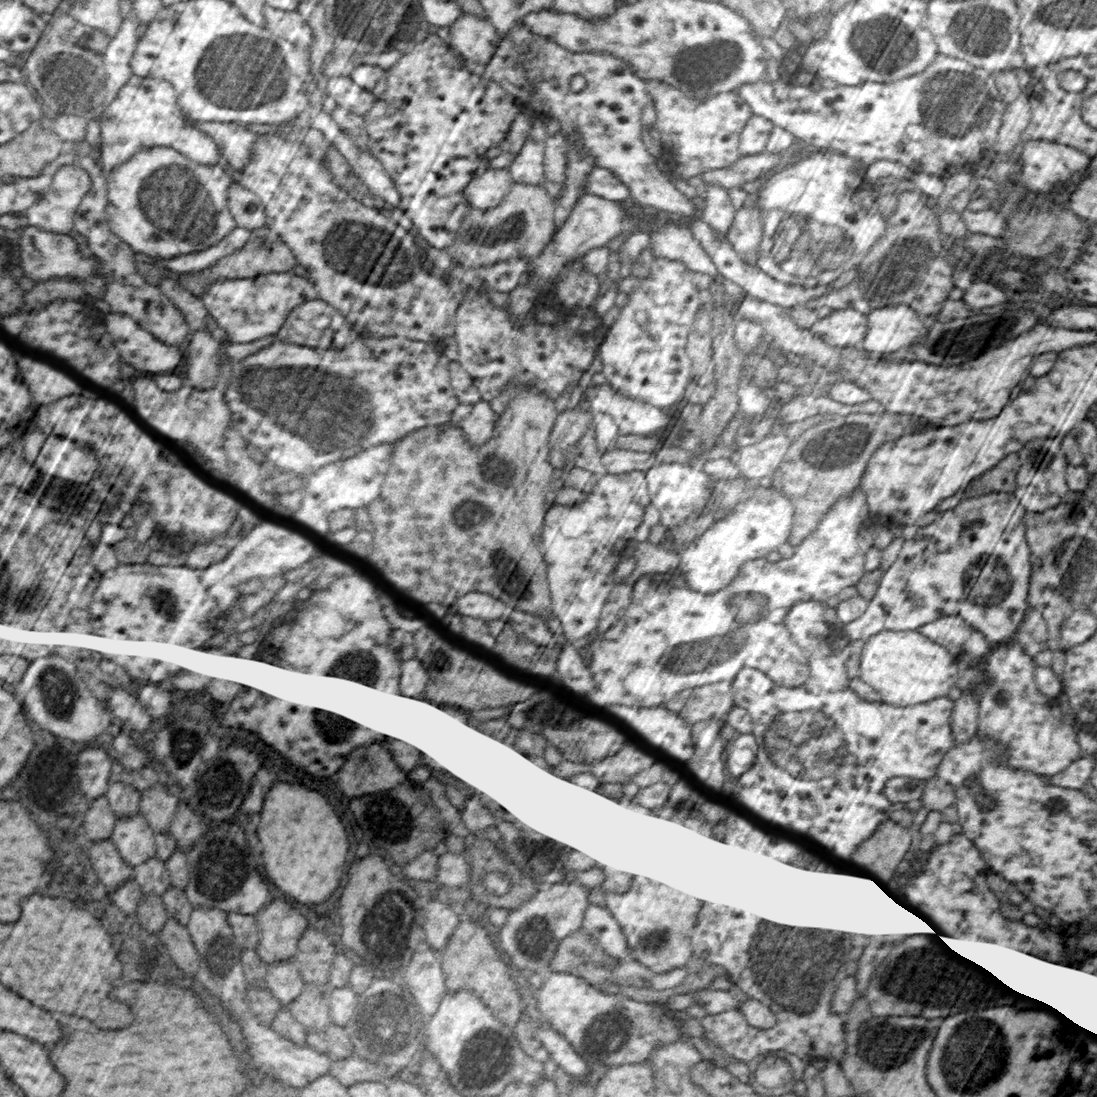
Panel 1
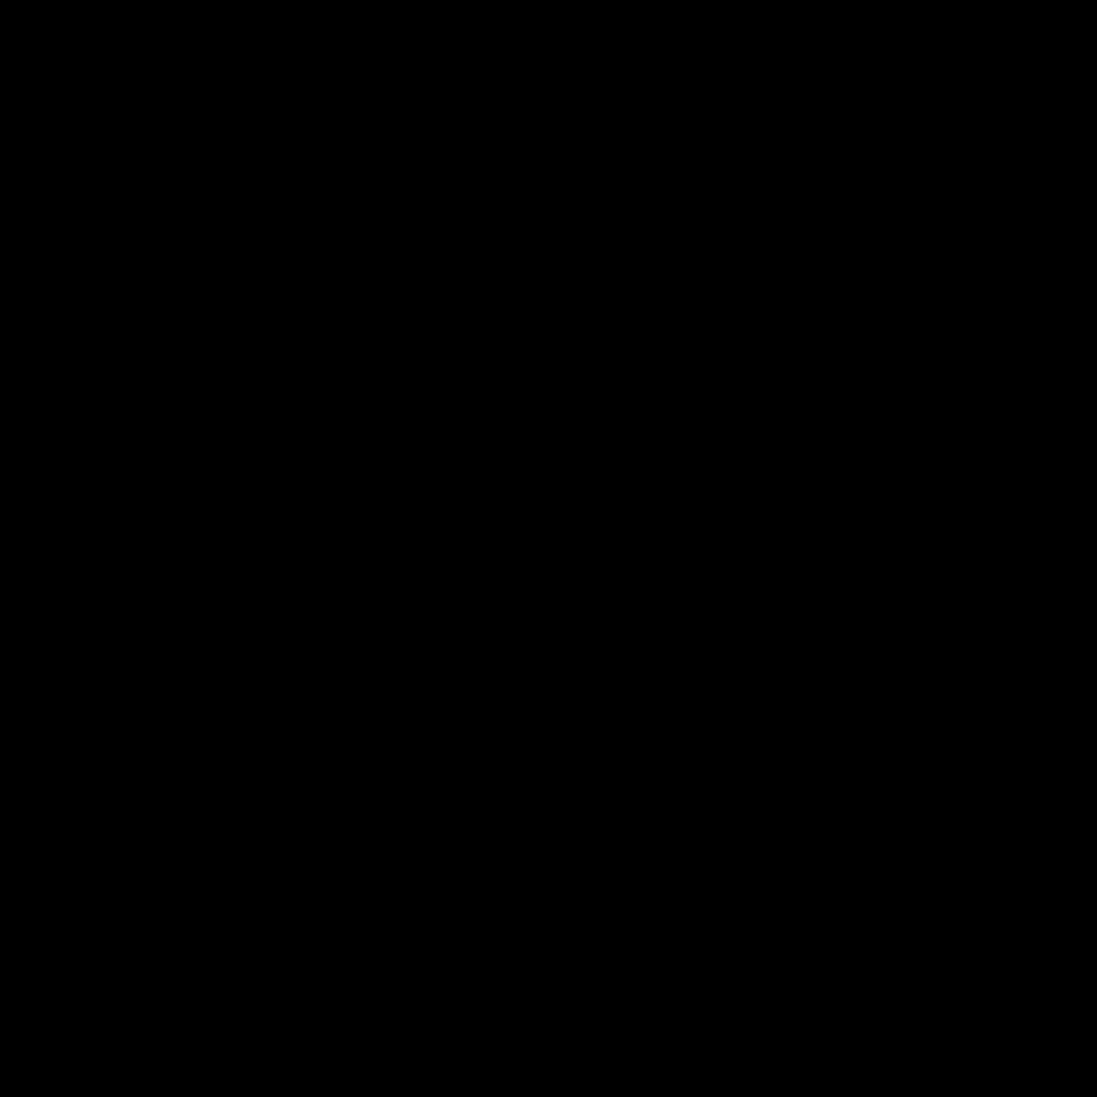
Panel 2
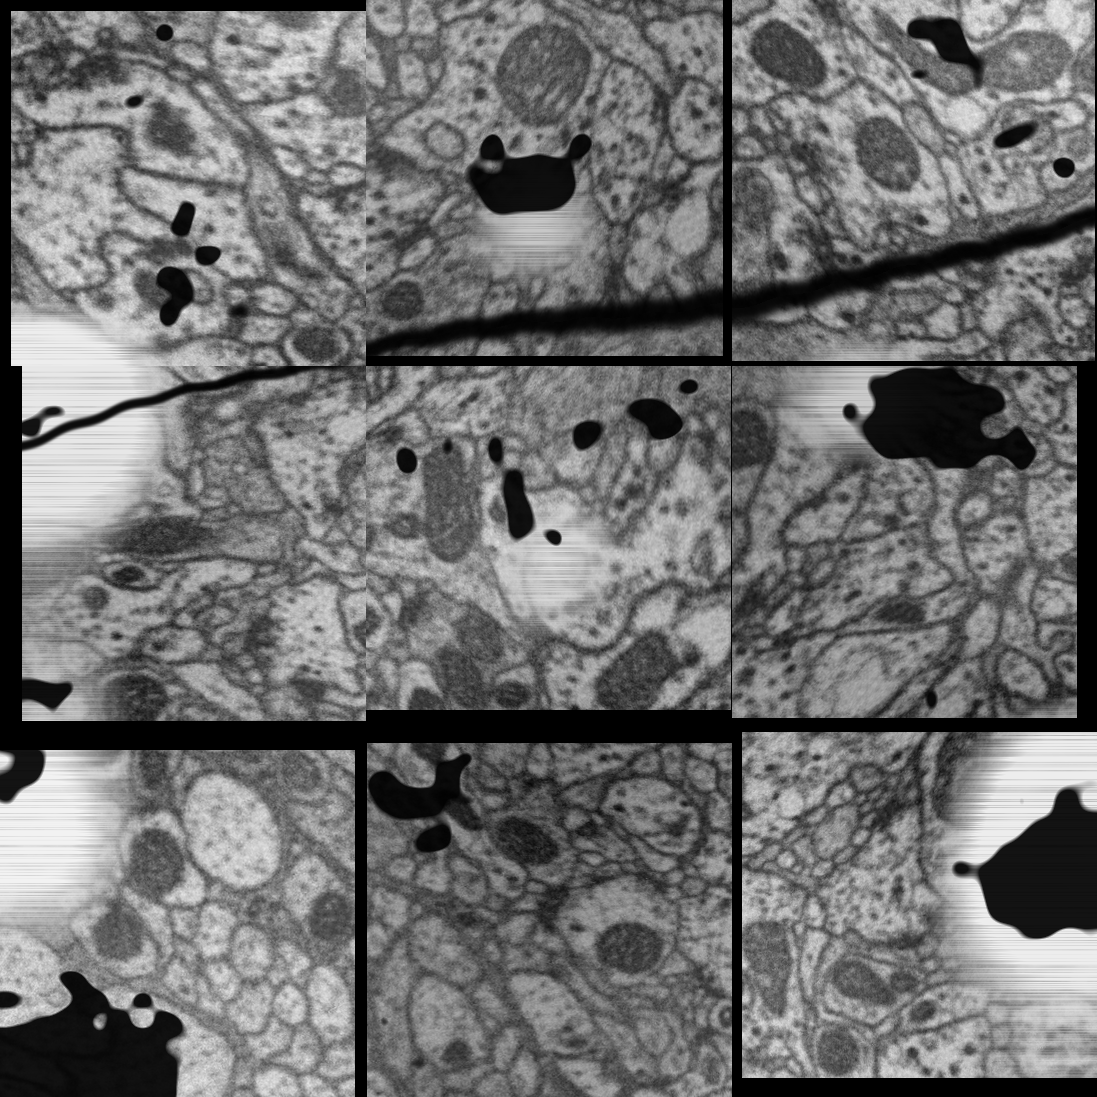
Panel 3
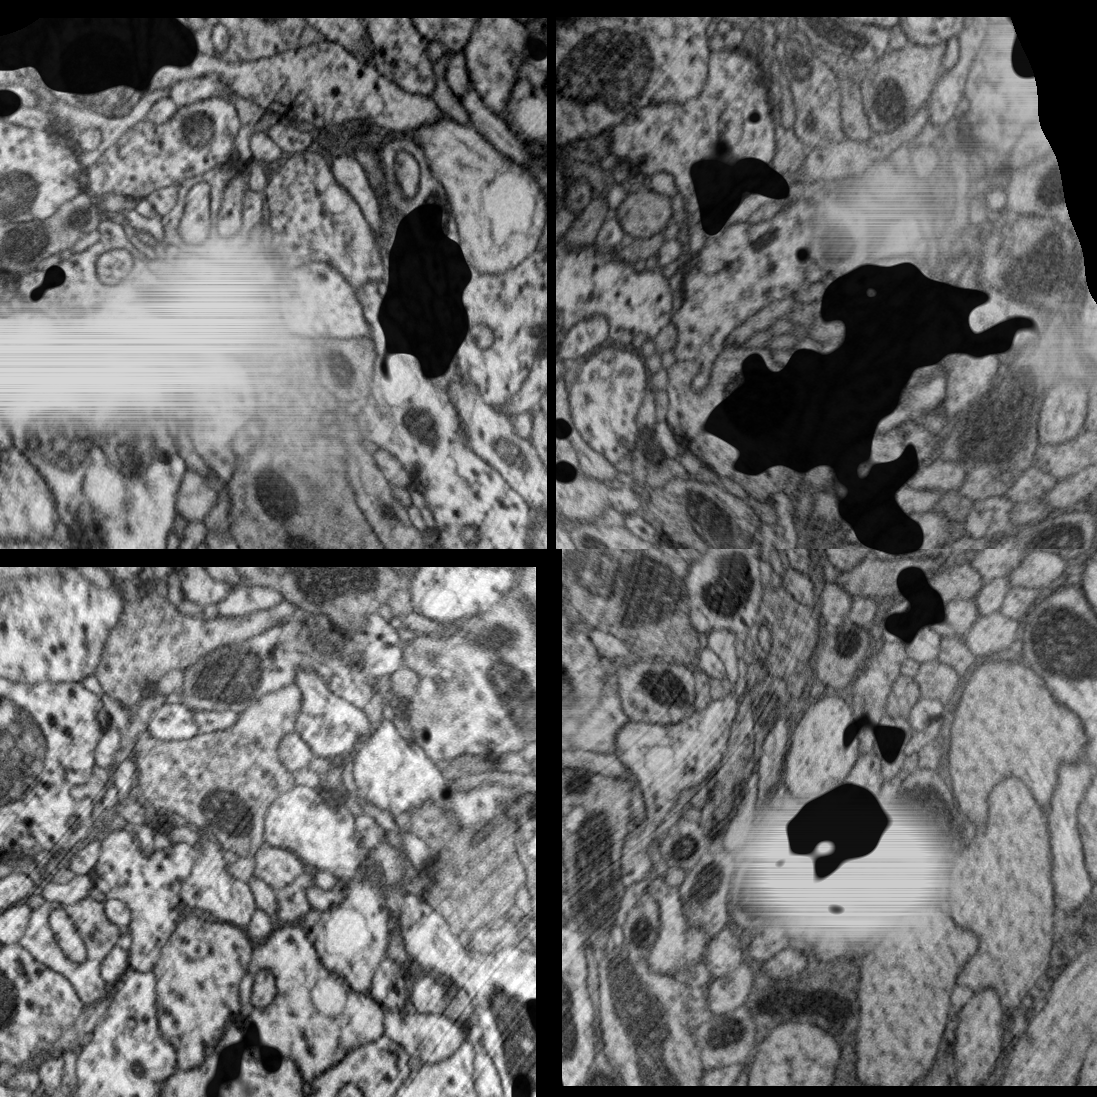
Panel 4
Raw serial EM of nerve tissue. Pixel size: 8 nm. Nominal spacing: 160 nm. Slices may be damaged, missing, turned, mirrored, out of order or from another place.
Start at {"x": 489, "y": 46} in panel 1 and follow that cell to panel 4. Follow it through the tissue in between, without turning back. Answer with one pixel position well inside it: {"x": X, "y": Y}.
{"x": 12, "y": 889}

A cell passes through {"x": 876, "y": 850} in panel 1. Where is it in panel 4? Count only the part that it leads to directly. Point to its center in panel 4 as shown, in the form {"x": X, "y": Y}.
{"x": 647, "y": 215}

